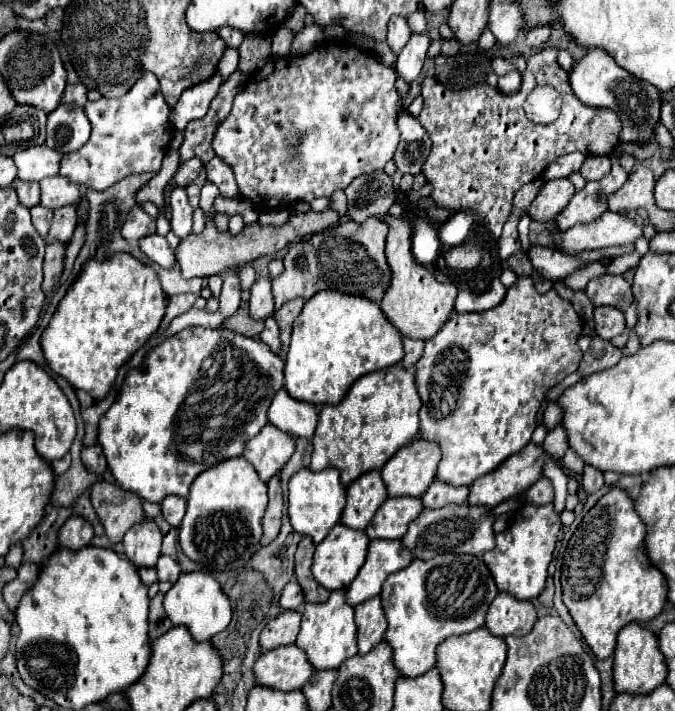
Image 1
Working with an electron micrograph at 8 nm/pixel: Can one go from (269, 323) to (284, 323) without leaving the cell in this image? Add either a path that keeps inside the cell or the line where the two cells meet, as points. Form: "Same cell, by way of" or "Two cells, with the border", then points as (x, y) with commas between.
Two cells, with the border (273, 315), (276, 319), (279, 328), (279, 337), (281, 342), (281, 352), (279, 354)

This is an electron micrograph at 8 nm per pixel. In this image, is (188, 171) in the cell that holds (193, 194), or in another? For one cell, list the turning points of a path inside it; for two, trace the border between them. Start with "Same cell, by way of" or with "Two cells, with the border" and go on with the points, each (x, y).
Two cells, with the border (185, 188), (188, 187), (199, 176), (201, 169), (204, 168)

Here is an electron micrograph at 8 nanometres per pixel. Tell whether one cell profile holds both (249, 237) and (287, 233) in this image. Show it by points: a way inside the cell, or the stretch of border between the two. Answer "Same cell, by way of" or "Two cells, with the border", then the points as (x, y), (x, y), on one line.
Same cell, by way of (268, 234)

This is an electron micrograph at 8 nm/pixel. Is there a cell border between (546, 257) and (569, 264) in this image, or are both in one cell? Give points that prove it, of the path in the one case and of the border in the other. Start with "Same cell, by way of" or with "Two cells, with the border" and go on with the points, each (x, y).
Same cell, by way of (561, 269)

